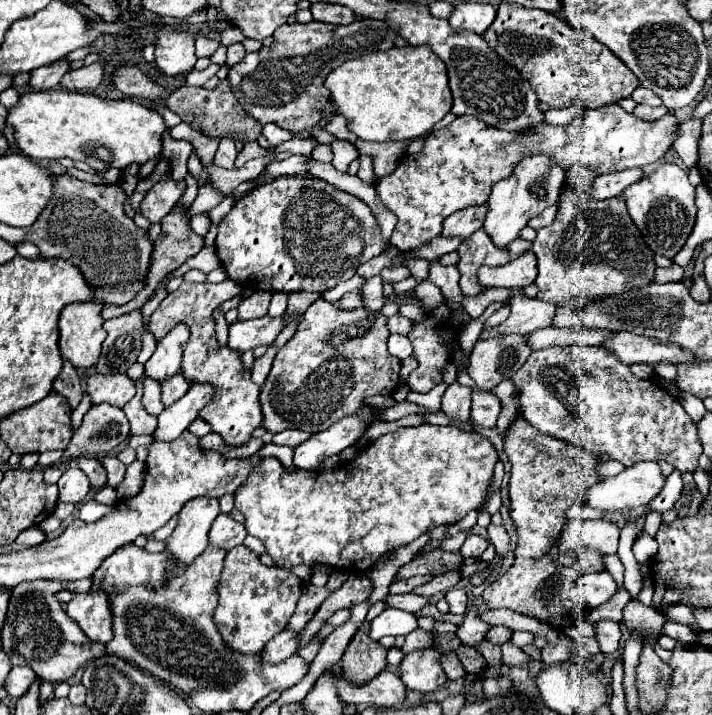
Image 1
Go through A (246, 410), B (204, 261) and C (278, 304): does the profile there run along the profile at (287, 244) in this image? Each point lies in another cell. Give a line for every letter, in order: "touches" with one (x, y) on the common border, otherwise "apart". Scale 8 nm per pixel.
A: touches (236, 281)
B: touches (218, 255)
C: touches (280, 291)

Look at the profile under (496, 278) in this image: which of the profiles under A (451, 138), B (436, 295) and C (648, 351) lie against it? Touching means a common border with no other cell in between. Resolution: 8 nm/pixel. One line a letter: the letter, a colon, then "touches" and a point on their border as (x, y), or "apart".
A: apart
B: apart
C: apart

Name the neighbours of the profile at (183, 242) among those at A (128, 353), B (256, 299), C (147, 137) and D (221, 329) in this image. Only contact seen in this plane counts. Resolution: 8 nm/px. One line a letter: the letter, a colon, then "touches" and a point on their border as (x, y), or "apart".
A: touches (122, 314)
B: apart
C: apart
D: apart

